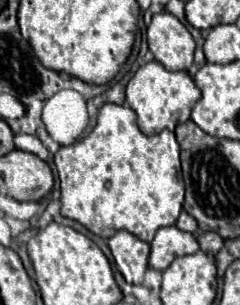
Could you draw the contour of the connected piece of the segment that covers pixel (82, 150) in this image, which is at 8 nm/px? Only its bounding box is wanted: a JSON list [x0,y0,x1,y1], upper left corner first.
[54,103,184,243]

